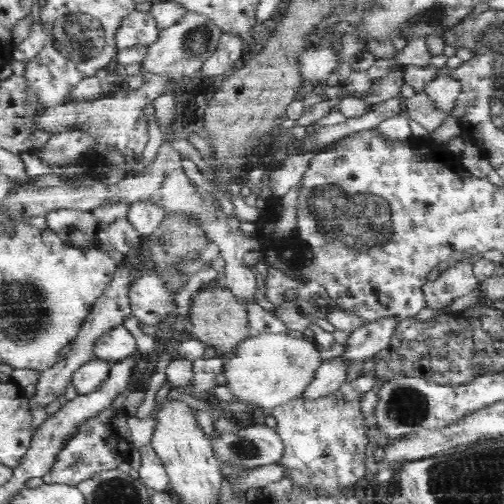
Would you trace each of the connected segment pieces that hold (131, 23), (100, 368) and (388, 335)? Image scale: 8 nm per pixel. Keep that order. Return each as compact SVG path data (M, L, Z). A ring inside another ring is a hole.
M136 9L123 18L123 24L118 28L115 36L117 49L124 50L131 46L147 49L158 40L160 31L151 9Z
M98 358L82 364L81 368L72 376L72 386L78 395L88 395L96 392L109 378L111 362L102 361Z
M385 317L354 330L342 356L354 365L373 358L381 349L387 348L399 322L400 317Z

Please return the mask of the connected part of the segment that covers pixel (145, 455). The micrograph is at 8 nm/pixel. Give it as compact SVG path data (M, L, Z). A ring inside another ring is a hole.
M152 444L137 451L135 464L139 471L139 479L146 487L158 492L168 492L169 476Z

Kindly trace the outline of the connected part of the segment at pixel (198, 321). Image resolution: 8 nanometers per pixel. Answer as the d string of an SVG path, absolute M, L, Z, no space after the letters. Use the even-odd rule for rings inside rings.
M224 285L202 286L193 296L189 311L192 323L191 335L205 347L214 348L217 357L224 363L234 358L236 348L250 337L247 305L236 298Z

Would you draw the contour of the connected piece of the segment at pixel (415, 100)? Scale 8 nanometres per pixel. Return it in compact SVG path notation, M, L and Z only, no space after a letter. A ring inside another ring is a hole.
M425 90L407 98L404 108L404 115L408 120L422 124L430 133L442 126L442 123L446 122L450 115L440 110Z

